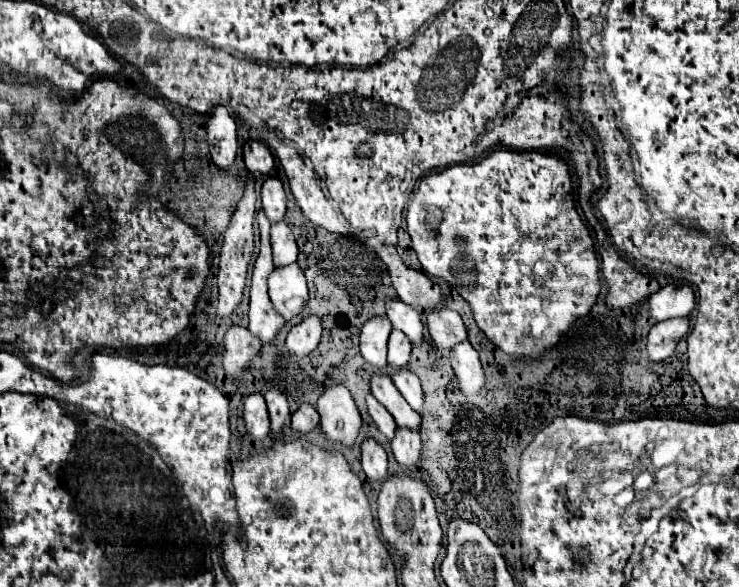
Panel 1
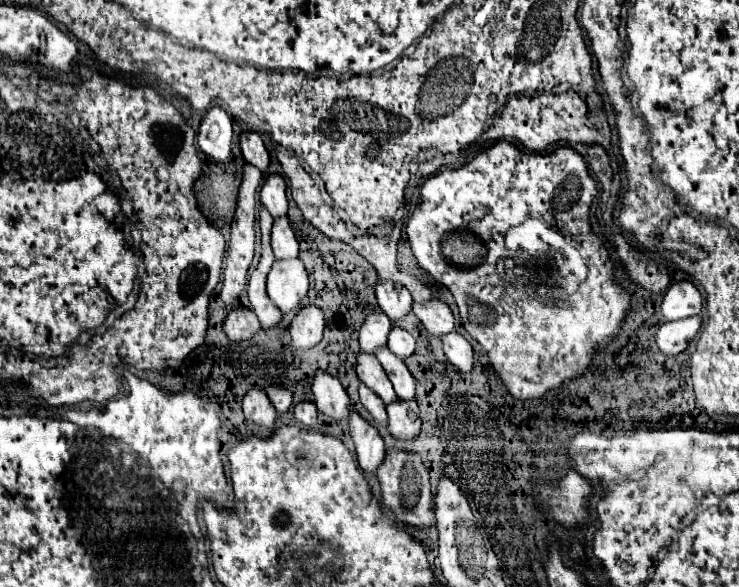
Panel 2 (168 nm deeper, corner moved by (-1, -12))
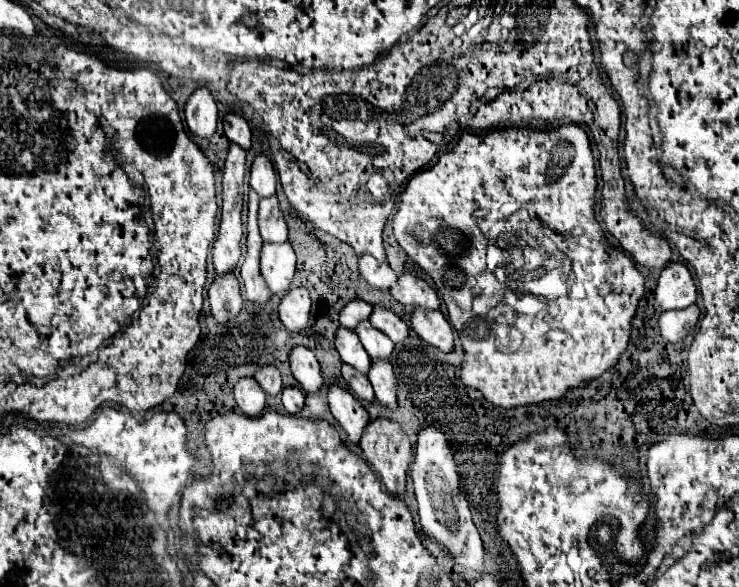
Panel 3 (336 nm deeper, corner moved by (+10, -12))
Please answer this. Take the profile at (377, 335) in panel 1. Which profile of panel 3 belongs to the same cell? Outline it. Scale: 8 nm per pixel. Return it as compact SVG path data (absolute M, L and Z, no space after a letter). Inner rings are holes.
M355 298L355 300L351 300L351 304L345 304L345 308L339 312L339 322L341 322L345 328L353 330L363 318L369 318L371 310L373 310L371 304Z

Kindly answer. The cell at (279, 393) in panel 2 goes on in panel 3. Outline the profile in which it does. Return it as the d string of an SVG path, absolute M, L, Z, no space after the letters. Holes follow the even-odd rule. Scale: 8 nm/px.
M269 364L269 366L263 366L261 370L257 370L255 372L255 380L261 384L265 394L277 396L283 390L283 386L281 386L281 372L277 370L275 364Z

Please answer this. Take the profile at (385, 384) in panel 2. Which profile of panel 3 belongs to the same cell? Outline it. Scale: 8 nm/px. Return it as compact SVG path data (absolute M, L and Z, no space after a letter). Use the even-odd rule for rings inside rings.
M339 326L337 336L335 336L335 348L341 354L343 362L347 362L353 368L357 368L359 372L367 374L371 360L369 360L369 354L365 352L365 348L361 348L361 342L357 340L355 332L349 332L343 326Z

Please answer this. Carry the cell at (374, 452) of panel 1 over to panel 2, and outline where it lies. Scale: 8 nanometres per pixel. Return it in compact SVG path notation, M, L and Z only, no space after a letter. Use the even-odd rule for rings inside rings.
M352 410L350 414L350 434L354 440L354 448L356 448L356 456L358 456L358 464L364 472L374 474L380 464L384 462L384 442L378 436L378 430L368 424L360 414L356 414Z

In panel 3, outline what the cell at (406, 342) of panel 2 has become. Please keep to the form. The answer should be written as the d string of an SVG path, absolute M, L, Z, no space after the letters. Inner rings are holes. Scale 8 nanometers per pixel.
M373 306L373 312L371 312L369 320L377 330L387 334L393 342L403 342L409 334L409 326L391 308Z

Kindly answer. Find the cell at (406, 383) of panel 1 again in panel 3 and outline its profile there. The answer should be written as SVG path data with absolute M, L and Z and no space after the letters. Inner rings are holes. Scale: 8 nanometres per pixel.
M363 320L361 324L357 324L355 332L357 332L357 336L361 338L361 344L365 346L367 354L371 356L371 360L391 358L393 342L391 342L383 332L379 332L377 328L373 328L369 320Z

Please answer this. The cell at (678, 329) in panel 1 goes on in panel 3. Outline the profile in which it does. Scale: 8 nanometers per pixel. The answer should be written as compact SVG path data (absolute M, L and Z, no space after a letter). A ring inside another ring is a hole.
M691 304L689 308L681 310L667 310L659 318L661 336L669 342L681 342L689 332L695 330L695 324L701 316L701 310L697 304Z

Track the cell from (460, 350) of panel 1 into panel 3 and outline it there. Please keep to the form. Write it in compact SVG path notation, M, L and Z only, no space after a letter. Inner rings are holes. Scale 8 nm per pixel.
M413 308L411 330L427 344L441 348L443 352L453 350L453 330L441 310L429 312L427 308Z

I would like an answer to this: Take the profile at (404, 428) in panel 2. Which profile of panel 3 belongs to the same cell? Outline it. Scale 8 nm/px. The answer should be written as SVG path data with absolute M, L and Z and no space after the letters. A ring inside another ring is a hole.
M375 360L369 368L369 380L375 390L375 398L387 408L397 408L397 380L389 360Z

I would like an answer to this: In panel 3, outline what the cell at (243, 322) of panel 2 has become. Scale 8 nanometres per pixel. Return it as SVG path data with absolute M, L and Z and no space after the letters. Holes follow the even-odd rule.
M233 272L225 276L215 276L209 288L209 304L211 304L211 312L217 318L217 322L227 322L237 316L243 300L241 300L239 282L233 276Z

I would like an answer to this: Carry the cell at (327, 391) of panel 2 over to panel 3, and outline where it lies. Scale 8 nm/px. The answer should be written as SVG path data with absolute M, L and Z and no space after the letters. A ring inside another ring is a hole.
M295 346L289 354L289 364L295 380L305 392L317 392L323 386L319 362L315 354L305 346Z

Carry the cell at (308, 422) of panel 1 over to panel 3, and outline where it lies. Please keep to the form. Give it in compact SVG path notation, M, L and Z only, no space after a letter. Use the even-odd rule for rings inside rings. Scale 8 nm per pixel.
M293 386L283 388L283 406L289 414L299 414L303 408L303 400L305 396L299 388L293 388Z

